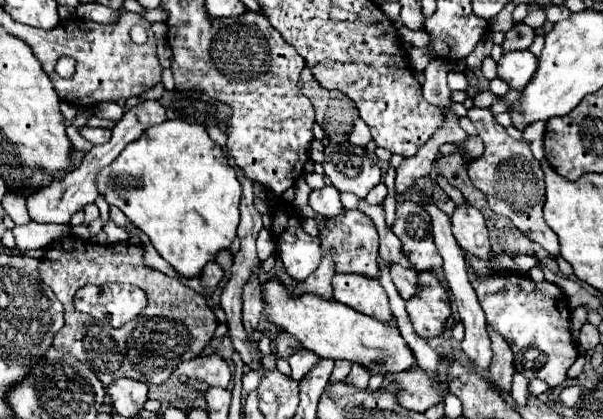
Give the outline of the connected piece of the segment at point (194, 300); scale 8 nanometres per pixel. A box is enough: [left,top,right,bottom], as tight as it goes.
[40,235,216,387]

